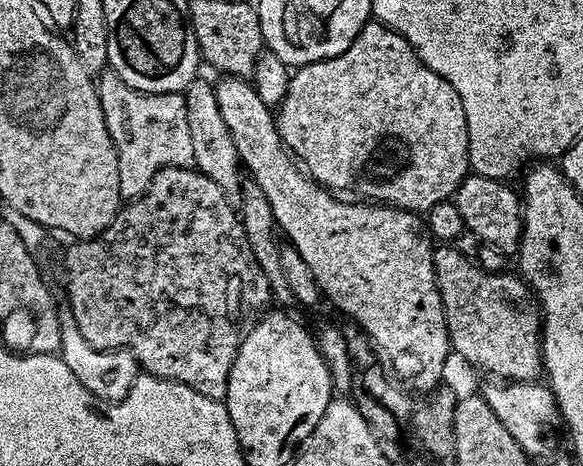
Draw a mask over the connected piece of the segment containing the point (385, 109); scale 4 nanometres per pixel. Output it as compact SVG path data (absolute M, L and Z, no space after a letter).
M370 20L358 32L358 36L336 58L327 58L321 62L312 62L309 66L301 66L288 79L288 94L283 104L275 111L274 121L276 131L284 142L285 150L298 159L299 165L321 186L333 191L353 190L353 195L376 204L397 206L400 210L427 212L439 202L449 201L455 195L456 189L464 183L470 173L468 165L468 129L466 128L466 112L462 108L462 100L458 92L448 83L447 78L438 76L414 52L414 48L396 30L384 26L380 22Z

